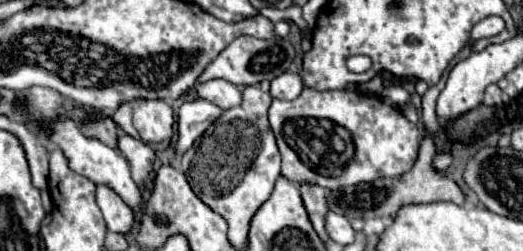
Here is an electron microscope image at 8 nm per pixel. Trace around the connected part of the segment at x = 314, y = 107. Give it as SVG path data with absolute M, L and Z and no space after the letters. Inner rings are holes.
M306 86L296 100L290 100L290 102L274 100L270 106L268 118L282 154L282 176L296 184L312 182L312 186L338 190L344 186L356 186L360 182L372 182L376 178L400 176L414 166L418 156L418 138L420 138L418 126L406 120L398 108L384 104L382 98L376 94L348 92L348 90L320 92ZM296 118L326 118L338 126L344 126L350 132L354 142L354 156L344 166L342 174L334 178L312 174L312 168L300 160L300 154L286 142L286 128L284 128L290 120L296 120Z

